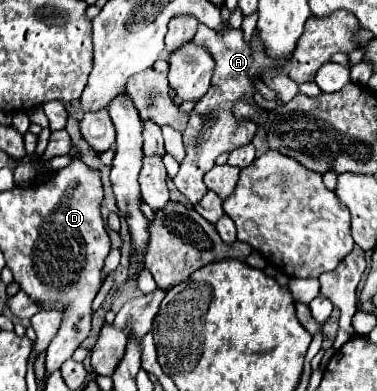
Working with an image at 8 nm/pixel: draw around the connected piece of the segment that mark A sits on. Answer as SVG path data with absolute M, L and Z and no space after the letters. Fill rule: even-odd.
M223 20L223 30L209 30L207 26L199 26L193 42L197 46L205 46L209 54L213 54L215 60L215 72L211 78L209 92L195 104L191 116L189 116L189 128L183 132L185 142L185 158L179 164L179 172L173 178L175 188L185 194L193 204L201 200L201 196L207 192L207 186L203 184L203 174L215 166L215 158L223 152L231 152L237 146L245 146L253 140L257 124L255 122L237 122L233 118L233 106L241 102L241 98L249 98L249 102L255 102L257 82L261 80L263 70L283 70L281 66L275 66L271 58L261 50L261 38L257 38L257 30L251 38L251 42L245 42L243 30L235 30L229 26L229 22Z

